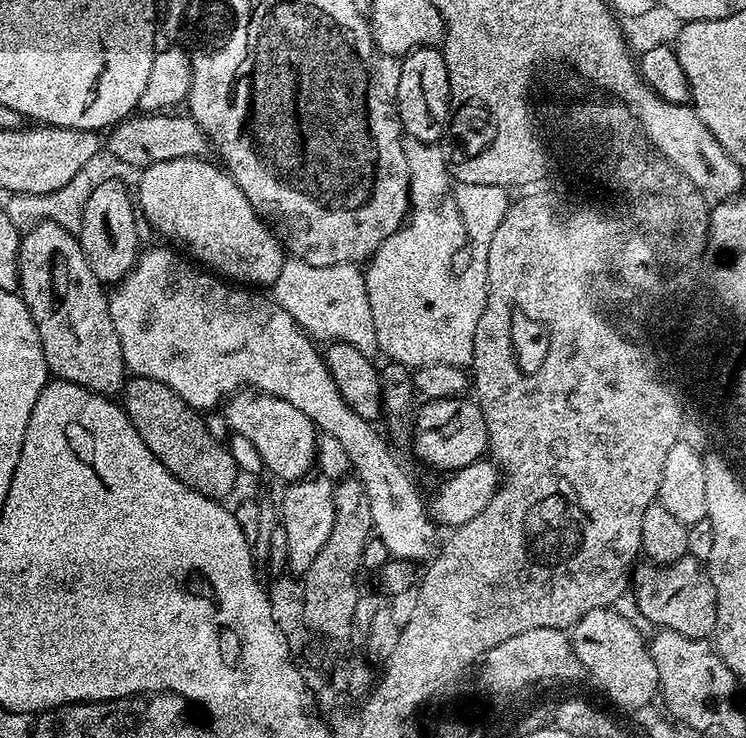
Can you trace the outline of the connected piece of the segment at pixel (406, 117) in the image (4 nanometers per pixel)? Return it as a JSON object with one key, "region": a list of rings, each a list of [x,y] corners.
{"region":[[[439,47],[415,48],[400,60],[400,77],[394,107],[405,137],[423,144],[436,144],[445,139],[448,117],[452,110],[452,91],[446,58]]]}

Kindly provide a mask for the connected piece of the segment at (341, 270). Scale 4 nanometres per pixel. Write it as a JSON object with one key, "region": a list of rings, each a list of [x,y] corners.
{"region":[[[285,259],[278,278],[270,285],[270,296],[313,341],[324,340],[334,344],[346,342],[346,346],[354,346],[354,350],[362,350],[362,354],[371,357],[380,352],[378,334],[374,334],[374,314],[370,314],[370,298],[366,294],[364,273],[355,263],[310,266],[310,262]]]}

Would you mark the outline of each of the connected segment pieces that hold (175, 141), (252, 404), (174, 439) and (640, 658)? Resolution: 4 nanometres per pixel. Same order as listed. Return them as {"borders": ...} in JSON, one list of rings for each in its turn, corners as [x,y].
{"borders":[[[[133,114],[127,120],[113,124],[106,136],[106,150],[115,158],[143,170],[154,162],[170,162],[174,158],[204,158],[210,152],[210,141],[187,114]]],[[[241,390],[223,405],[222,411],[229,429],[256,447],[258,454],[262,454],[265,469],[278,479],[283,482],[303,480],[313,471],[317,463],[318,429],[290,402],[265,392]]],[[[132,376],[125,379],[122,389],[122,407],[130,418],[134,430],[146,442],[150,454],[178,478],[190,490],[198,490],[198,494],[208,496],[211,500],[220,500],[228,496],[236,488],[238,469],[224,440],[214,438],[210,430],[206,430],[204,416],[195,408],[191,408],[184,399],[166,382],[158,382],[154,378]]],[[[615,607],[590,610],[577,624],[570,629],[572,649],[578,658],[581,669],[592,675],[592,680],[620,708],[644,708],[652,699],[657,699],[660,690],[658,666],[654,666],[654,658],[648,649],[649,641],[646,636],[636,629],[632,620],[627,620],[622,613],[616,612]]]]}

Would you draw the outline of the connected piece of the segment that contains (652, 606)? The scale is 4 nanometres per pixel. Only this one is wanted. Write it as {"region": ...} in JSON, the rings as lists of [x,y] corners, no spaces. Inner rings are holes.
{"region":[[[683,556],[673,564],[637,563],[630,576],[630,592],[636,595],[641,614],[656,624],[652,626],[657,629],[678,630],[678,634],[686,634],[686,638],[699,640],[709,639],[716,631],[714,582],[710,582],[707,567],[692,556]]]}

